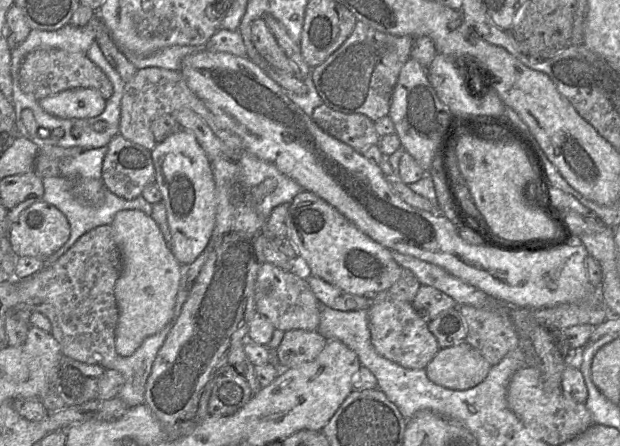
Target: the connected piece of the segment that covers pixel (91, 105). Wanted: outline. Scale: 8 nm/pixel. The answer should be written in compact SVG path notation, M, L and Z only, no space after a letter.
M75 88L39 100L49 114L63 119L89 119L102 114L106 100L94 88Z

